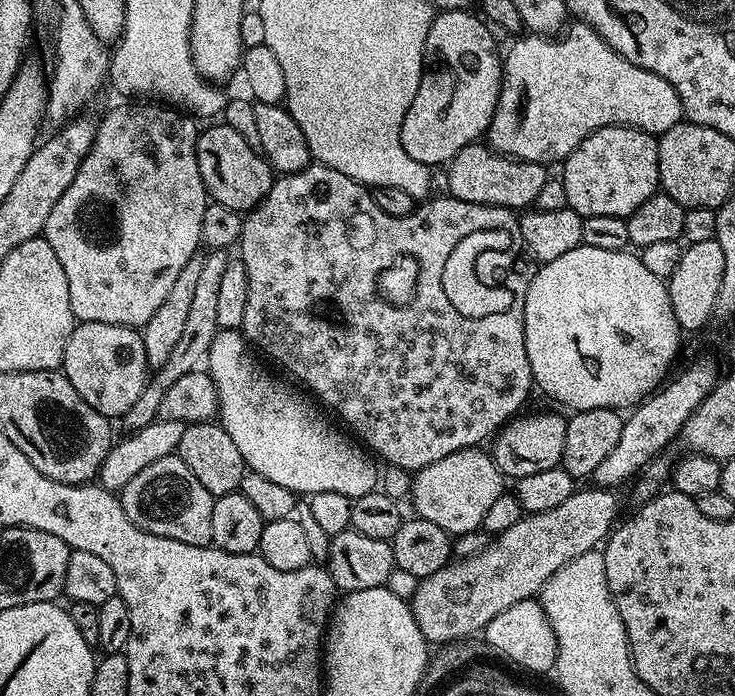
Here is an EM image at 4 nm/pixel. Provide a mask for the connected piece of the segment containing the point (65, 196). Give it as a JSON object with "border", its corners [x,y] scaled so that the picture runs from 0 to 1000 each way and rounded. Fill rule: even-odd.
{"border":[[[218,147],[169,148],[174,149],[163,149],[159,155],[150,157],[137,172],[135,170],[127,208],[122,210],[116,230],[106,239],[99,260],[73,292],[73,299],[68,302],[57,339],[59,343],[68,348],[73,365],[79,365],[79,376],[84,376],[84,388],[90,388],[90,405],[95,411],[95,440],[105,461],[170,466],[173,471],[189,473],[199,463],[204,463],[204,457],[210,457],[210,445],[215,445],[215,440],[220,440],[220,434],[226,434],[226,422],[231,422],[231,411],[237,411],[238,401],[248,391],[248,382],[253,382],[253,376],[268,366],[267,355],[272,356],[275,351],[272,332],[275,330],[276,307],[286,292],[286,283],[282,273],[278,272],[275,250],[269,244],[268,174],[260,165]]]}

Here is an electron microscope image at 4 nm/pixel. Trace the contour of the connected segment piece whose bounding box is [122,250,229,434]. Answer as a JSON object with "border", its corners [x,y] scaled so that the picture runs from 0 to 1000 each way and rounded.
{"border":[[[288,359],[282,365],[280,371],[276,369],[272,374],[275,389],[269,392],[269,407],[259,434],[259,447],[256,447],[248,480],[244,481],[242,491],[237,496],[237,503],[231,503],[231,514],[226,514],[226,520],[216,523],[211,533],[203,539],[193,566],[188,566],[188,575],[167,595],[166,608],[174,614],[176,622],[184,624],[189,615],[208,609],[215,601],[226,560],[231,560],[231,555],[237,555],[237,549],[242,549],[242,543],[248,543],[248,537],[263,533],[268,526],[279,522],[286,503],[286,491],[291,489],[299,471],[297,463],[297,415],[302,392],[307,388],[307,376],[312,374],[312,366],[302,359]]]}

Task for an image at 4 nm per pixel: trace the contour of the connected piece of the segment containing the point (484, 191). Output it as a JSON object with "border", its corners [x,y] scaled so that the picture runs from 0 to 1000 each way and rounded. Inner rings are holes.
{"border":[[[659,204],[634,208],[607,237],[608,274],[619,287],[646,293],[671,293],[679,299],[718,302],[731,292],[737,270],[748,257],[747,243],[720,230],[698,230]]]}

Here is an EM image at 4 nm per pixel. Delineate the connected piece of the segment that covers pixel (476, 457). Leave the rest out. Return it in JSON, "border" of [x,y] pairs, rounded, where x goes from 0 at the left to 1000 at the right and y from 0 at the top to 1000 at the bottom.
{"border":[[[657,642],[629,644],[615,652],[607,652],[607,658],[596,658],[596,664],[585,664],[585,670],[570,674],[562,682],[558,705],[561,730],[566,734],[562,737],[573,747],[590,750],[590,756],[601,756],[601,761],[607,761],[616,772],[630,773],[646,766],[657,754],[663,733],[688,707],[686,694],[686,680]]]}

